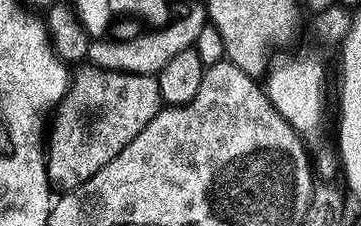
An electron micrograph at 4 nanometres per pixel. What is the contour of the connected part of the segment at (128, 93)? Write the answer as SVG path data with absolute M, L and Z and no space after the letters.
M82 66L79 72L73 73L70 81L70 89L58 105L52 116L52 127L48 132L48 155L46 158L46 177L50 179L51 185L58 190L69 190L80 186L96 170L108 166L148 122L157 114L159 108L163 107L160 98L160 86L153 76L141 76L140 74L128 74L127 72L108 72L97 66Z

